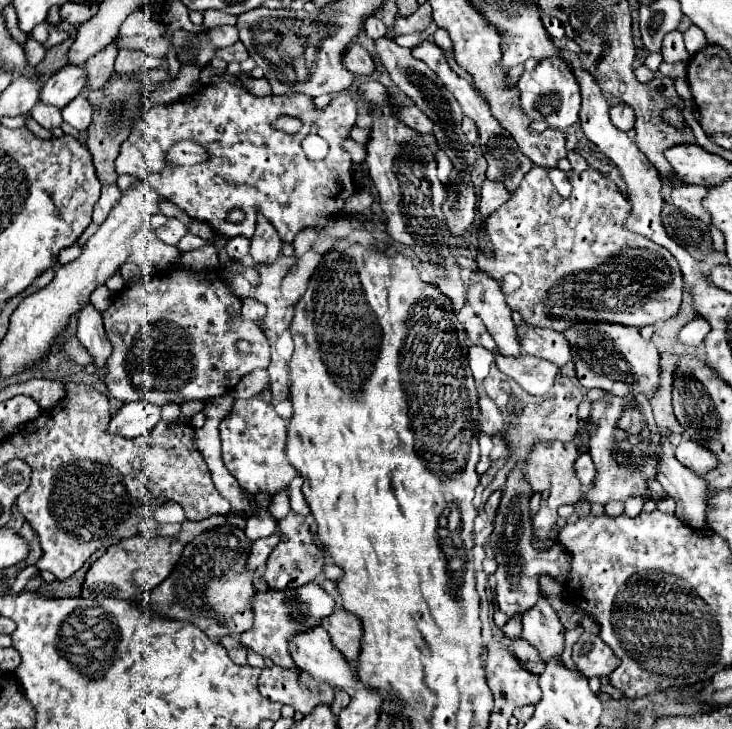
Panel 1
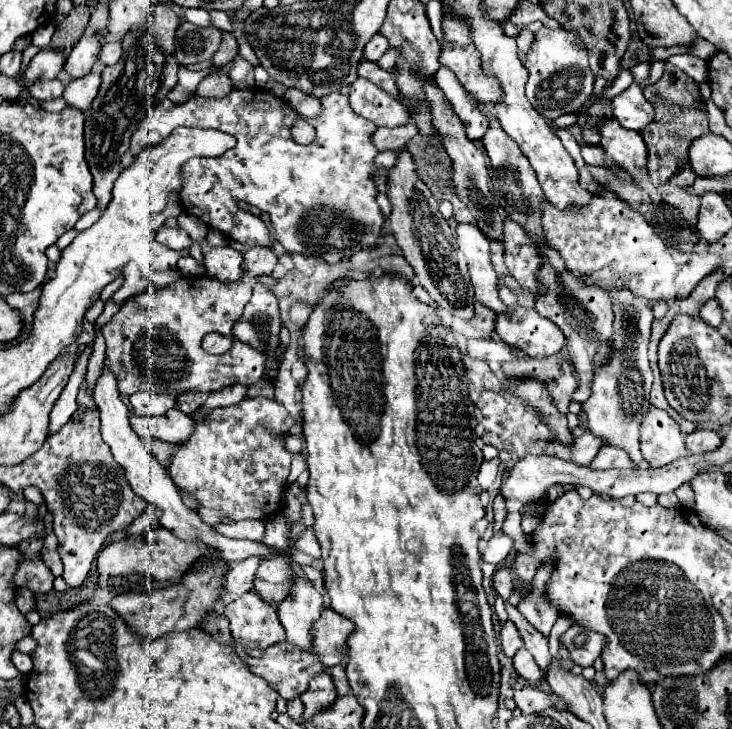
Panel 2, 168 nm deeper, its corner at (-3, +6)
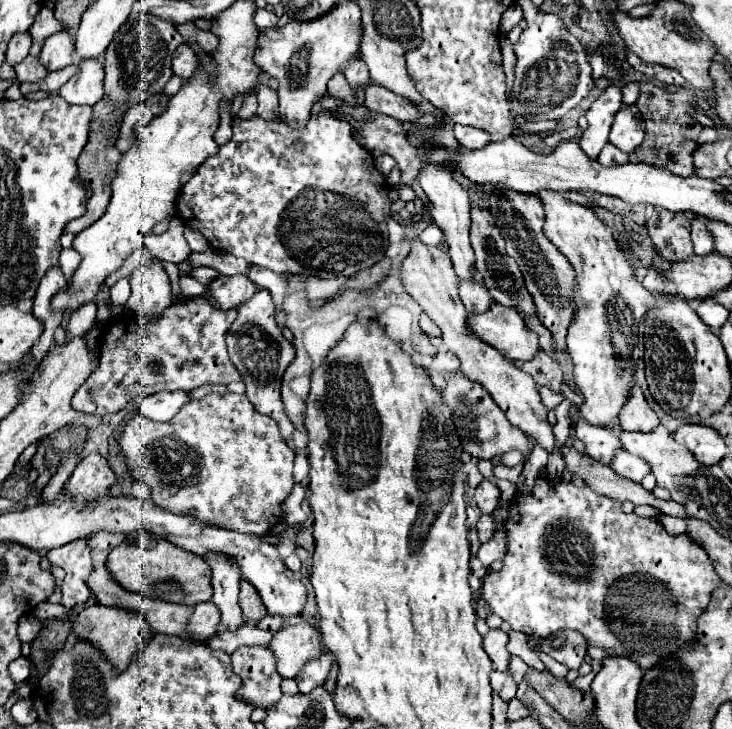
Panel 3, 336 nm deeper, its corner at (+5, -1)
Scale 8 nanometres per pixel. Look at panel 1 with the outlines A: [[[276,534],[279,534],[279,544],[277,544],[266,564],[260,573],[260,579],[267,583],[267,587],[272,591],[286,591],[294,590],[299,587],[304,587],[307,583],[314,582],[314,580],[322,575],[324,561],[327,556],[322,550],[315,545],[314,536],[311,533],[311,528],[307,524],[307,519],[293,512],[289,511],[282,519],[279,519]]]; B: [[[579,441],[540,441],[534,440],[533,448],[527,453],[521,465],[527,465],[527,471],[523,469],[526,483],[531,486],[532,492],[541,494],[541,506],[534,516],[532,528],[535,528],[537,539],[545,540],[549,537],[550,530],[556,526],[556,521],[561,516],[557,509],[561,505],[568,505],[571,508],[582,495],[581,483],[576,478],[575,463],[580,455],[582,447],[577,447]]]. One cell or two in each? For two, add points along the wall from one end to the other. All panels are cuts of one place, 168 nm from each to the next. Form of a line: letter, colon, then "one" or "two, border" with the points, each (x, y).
A: one
B: one

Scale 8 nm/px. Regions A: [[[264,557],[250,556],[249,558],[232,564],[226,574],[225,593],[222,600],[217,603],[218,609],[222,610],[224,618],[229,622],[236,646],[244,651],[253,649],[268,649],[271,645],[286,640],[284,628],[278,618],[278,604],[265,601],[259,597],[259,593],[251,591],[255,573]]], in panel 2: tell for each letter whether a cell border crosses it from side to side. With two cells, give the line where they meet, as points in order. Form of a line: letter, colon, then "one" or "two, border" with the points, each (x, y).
A: two, border (250, 590), (248, 589), (239, 594), (221, 609)

